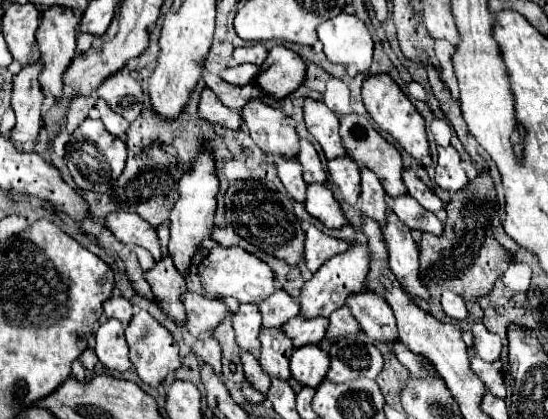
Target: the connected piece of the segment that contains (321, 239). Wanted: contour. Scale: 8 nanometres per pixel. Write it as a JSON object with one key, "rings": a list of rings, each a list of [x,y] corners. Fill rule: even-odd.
{"rings":[[[313,225],[307,229],[307,235],[305,235],[305,263],[307,263],[307,269],[311,273],[317,271],[325,261],[329,261],[331,257],[335,257],[335,255],[339,255],[347,249],[349,249],[347,241],[329,237]]]}

